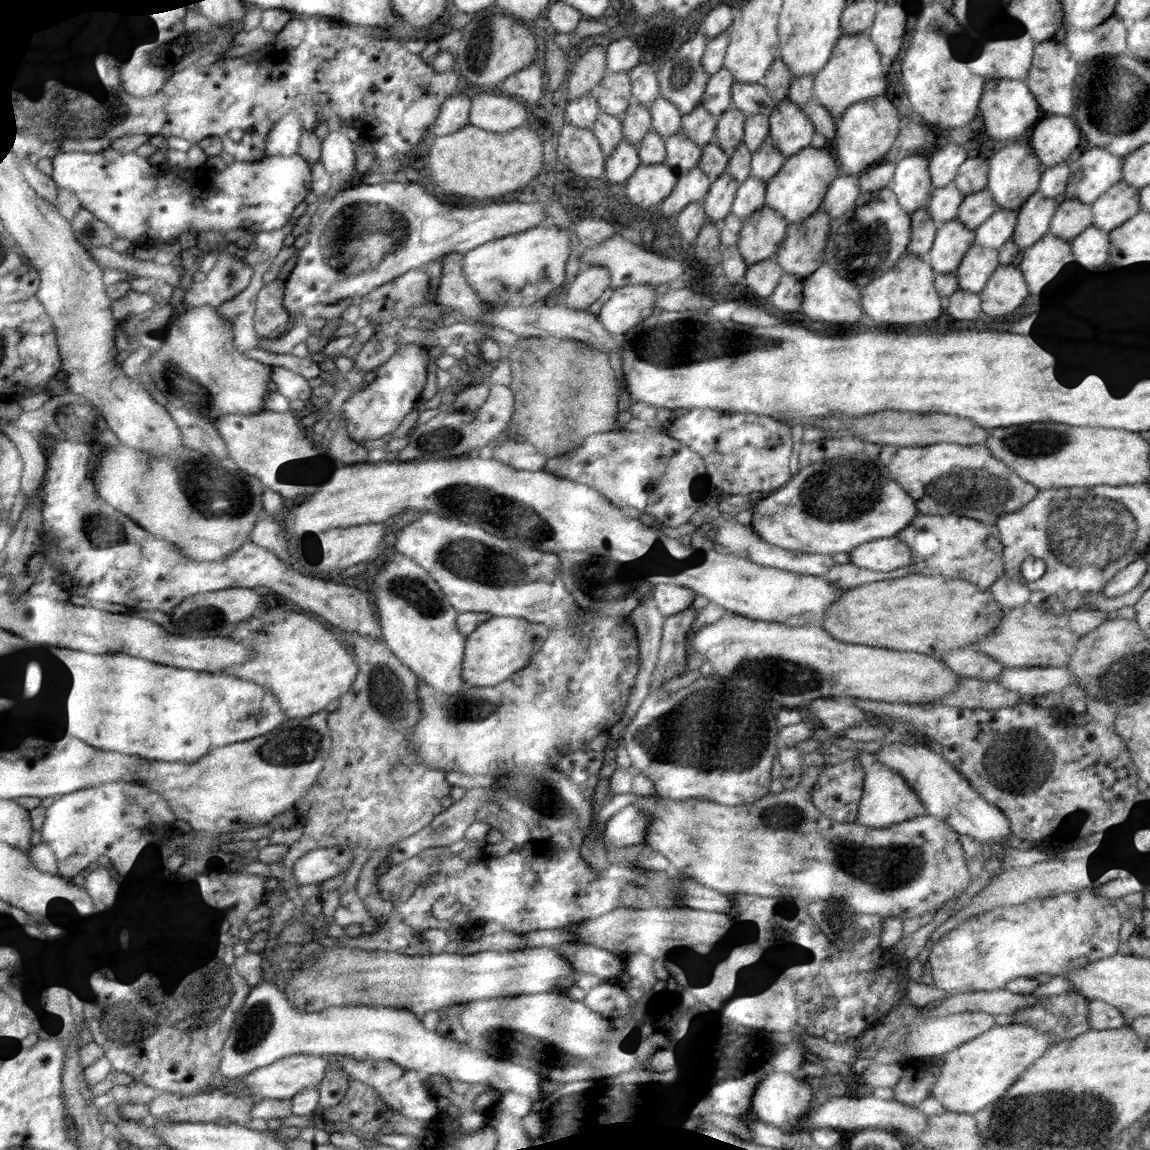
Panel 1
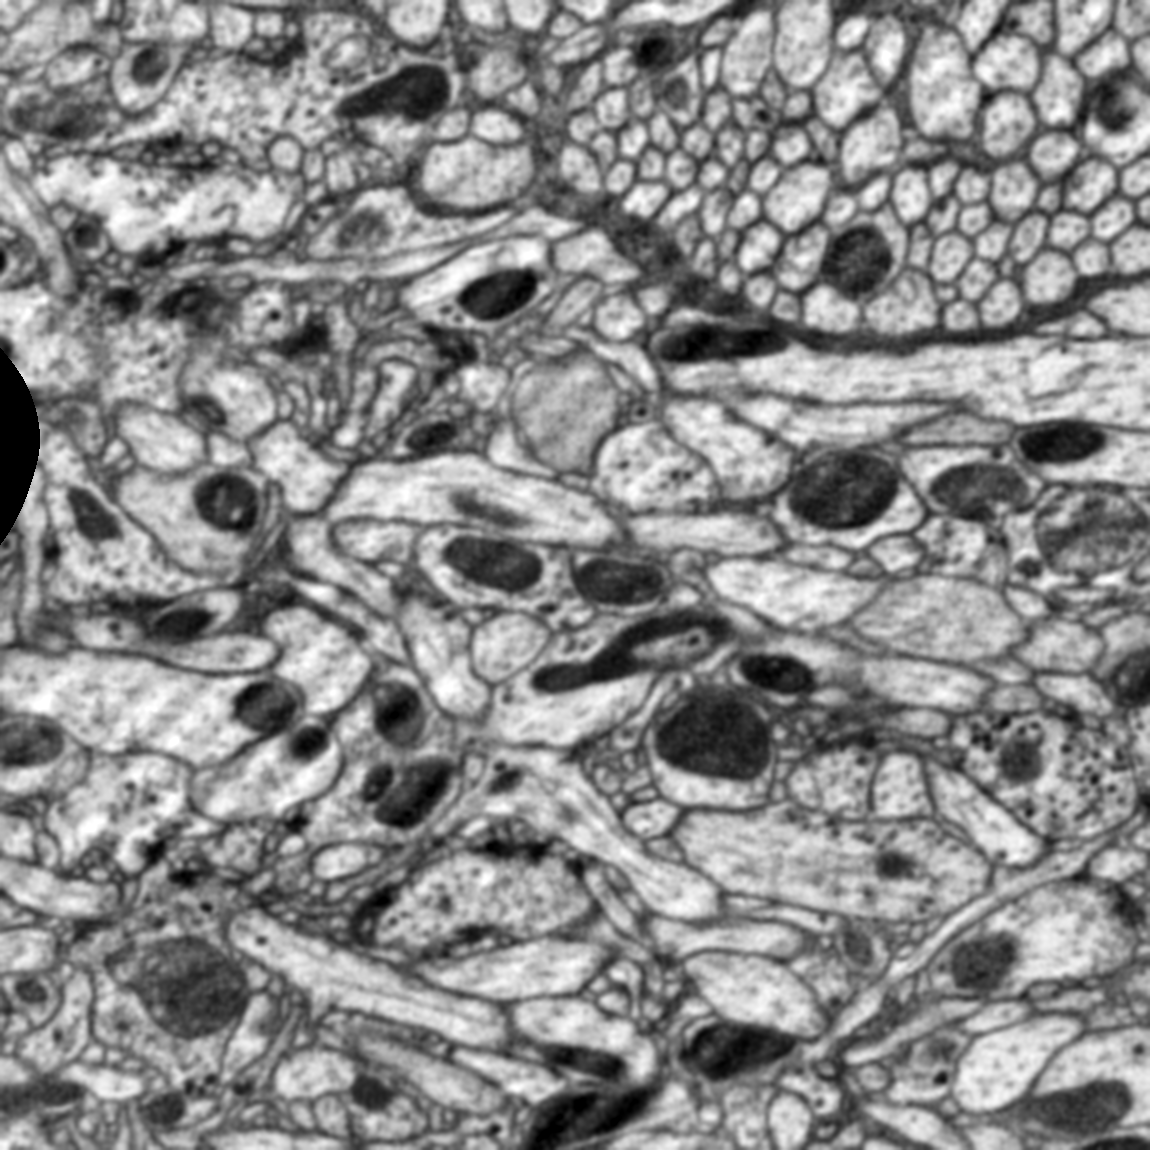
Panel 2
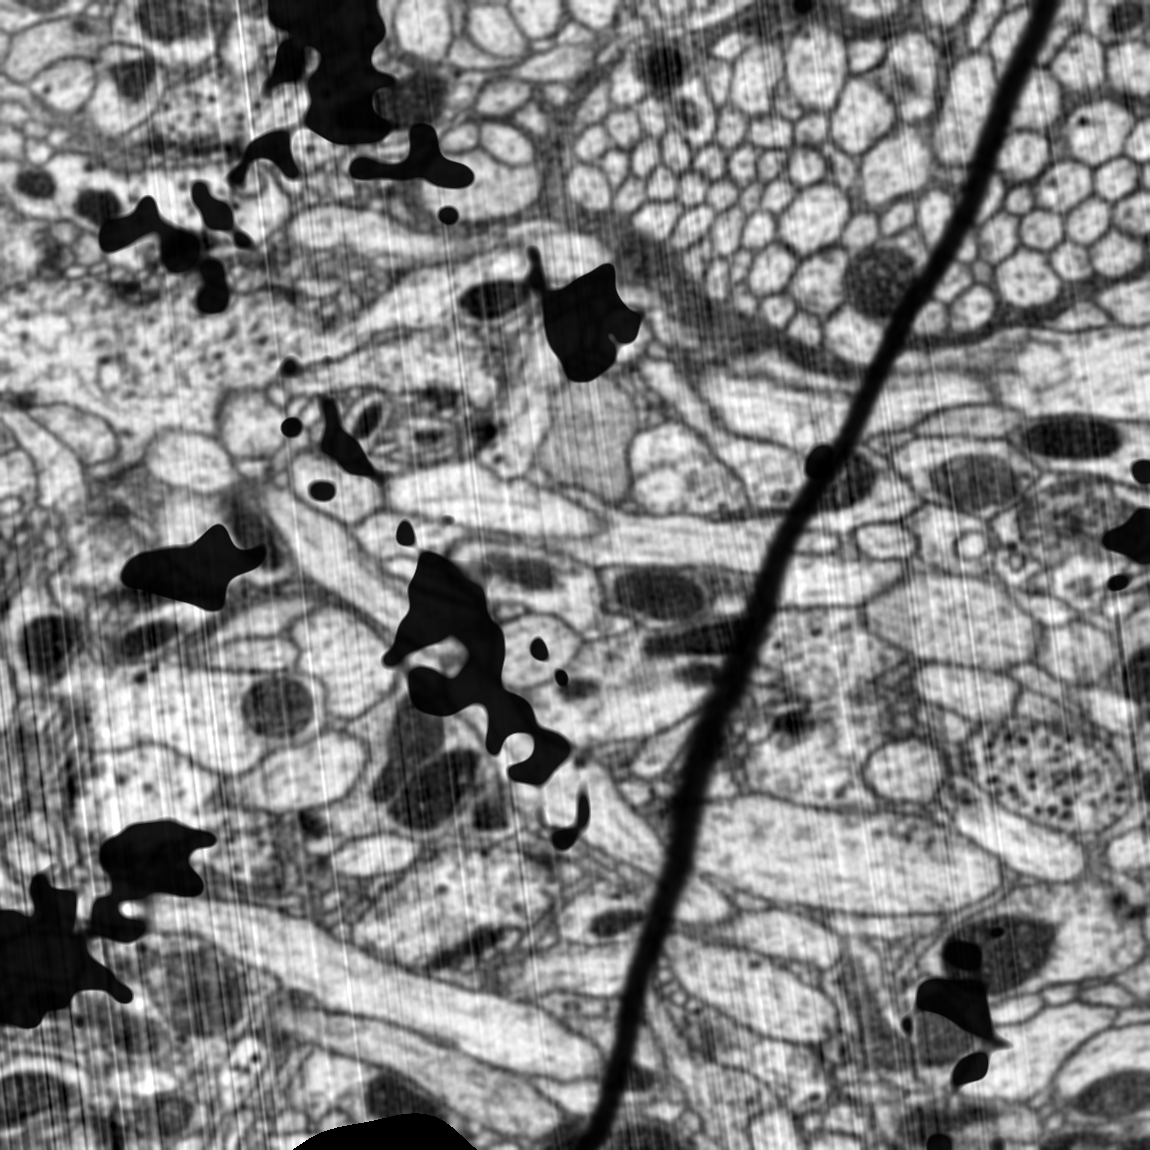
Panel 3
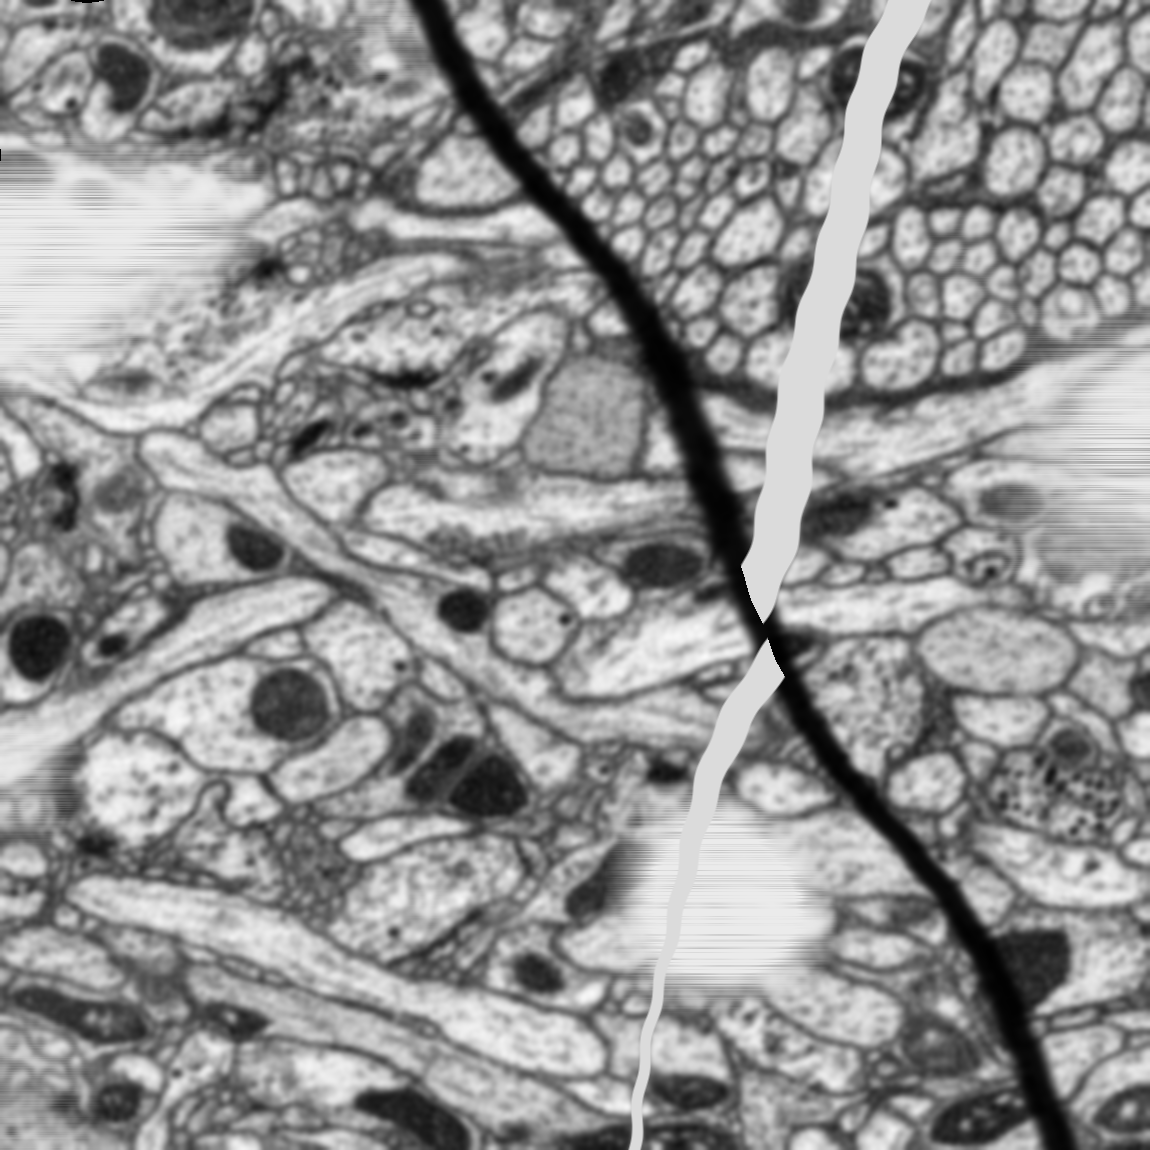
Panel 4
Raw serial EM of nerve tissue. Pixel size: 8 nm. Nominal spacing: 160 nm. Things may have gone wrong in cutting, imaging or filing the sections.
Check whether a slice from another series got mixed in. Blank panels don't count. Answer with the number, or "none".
none

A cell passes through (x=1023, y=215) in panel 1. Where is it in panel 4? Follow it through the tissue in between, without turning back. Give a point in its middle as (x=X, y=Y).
(x=1037, y=272)

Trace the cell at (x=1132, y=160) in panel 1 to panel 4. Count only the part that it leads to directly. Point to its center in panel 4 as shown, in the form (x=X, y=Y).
(x=1149, y=208)

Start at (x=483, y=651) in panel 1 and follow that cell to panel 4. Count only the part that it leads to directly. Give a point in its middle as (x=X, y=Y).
(x=530, y=625)

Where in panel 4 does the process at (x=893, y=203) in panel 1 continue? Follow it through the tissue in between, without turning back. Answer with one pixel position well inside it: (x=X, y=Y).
(x=861, y=302)

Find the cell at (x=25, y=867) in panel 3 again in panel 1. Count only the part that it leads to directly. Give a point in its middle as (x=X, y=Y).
(x=5, y=820)

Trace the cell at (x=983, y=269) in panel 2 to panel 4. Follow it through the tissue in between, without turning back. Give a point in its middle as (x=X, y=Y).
(x=992, y=316)

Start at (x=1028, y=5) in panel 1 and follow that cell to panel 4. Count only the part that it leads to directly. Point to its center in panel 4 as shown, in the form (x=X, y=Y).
(x=1047, y=42)

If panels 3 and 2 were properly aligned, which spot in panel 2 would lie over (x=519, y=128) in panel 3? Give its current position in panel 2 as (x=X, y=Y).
(x=511, y=125)

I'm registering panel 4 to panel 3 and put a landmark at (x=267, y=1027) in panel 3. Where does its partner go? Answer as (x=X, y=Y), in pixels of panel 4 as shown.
(x=232, y=1015)

